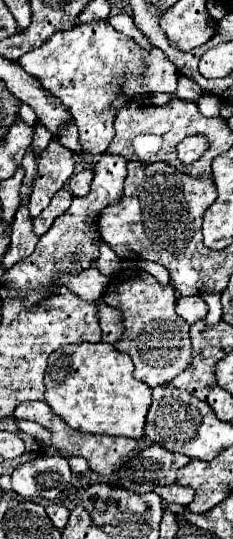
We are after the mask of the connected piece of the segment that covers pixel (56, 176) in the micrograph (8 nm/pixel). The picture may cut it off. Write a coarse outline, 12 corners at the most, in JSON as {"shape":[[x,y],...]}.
{"shape":[[53,136],[39,154],[31,218],[73,176],[75,152]]}

